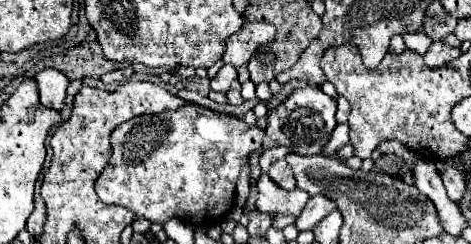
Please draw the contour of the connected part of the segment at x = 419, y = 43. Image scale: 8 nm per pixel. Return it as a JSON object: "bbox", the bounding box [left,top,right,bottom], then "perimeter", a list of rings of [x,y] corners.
{"bbox":[404,31,432,55],"perimeter":[[[424,31],[406,33],[406,35],[404,35],[404,41],[406,41],[406,47],[408,47],[408,49],[412,49],[412,51],[416,51],[416,53],[420,53],[420,55],[424,55],[426,49],[430,47],[430,43],[432,43],[432,39],[430,39]]]}

